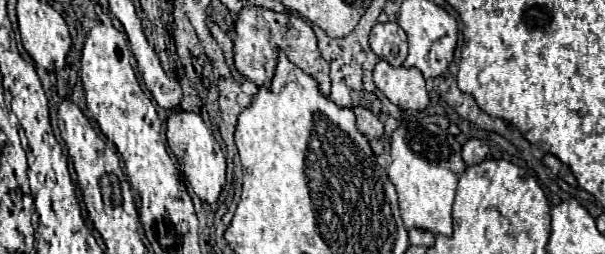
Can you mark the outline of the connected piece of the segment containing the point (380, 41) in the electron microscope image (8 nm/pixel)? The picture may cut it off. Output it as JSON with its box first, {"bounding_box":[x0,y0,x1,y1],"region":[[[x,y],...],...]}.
{"bounding_box":[370,21,408,67],"region":[[[396,21],[378,23],[370,33],[370,47],[380,59],[390,63],[392,67],[400,67],[408,55],[406,33]]]}

